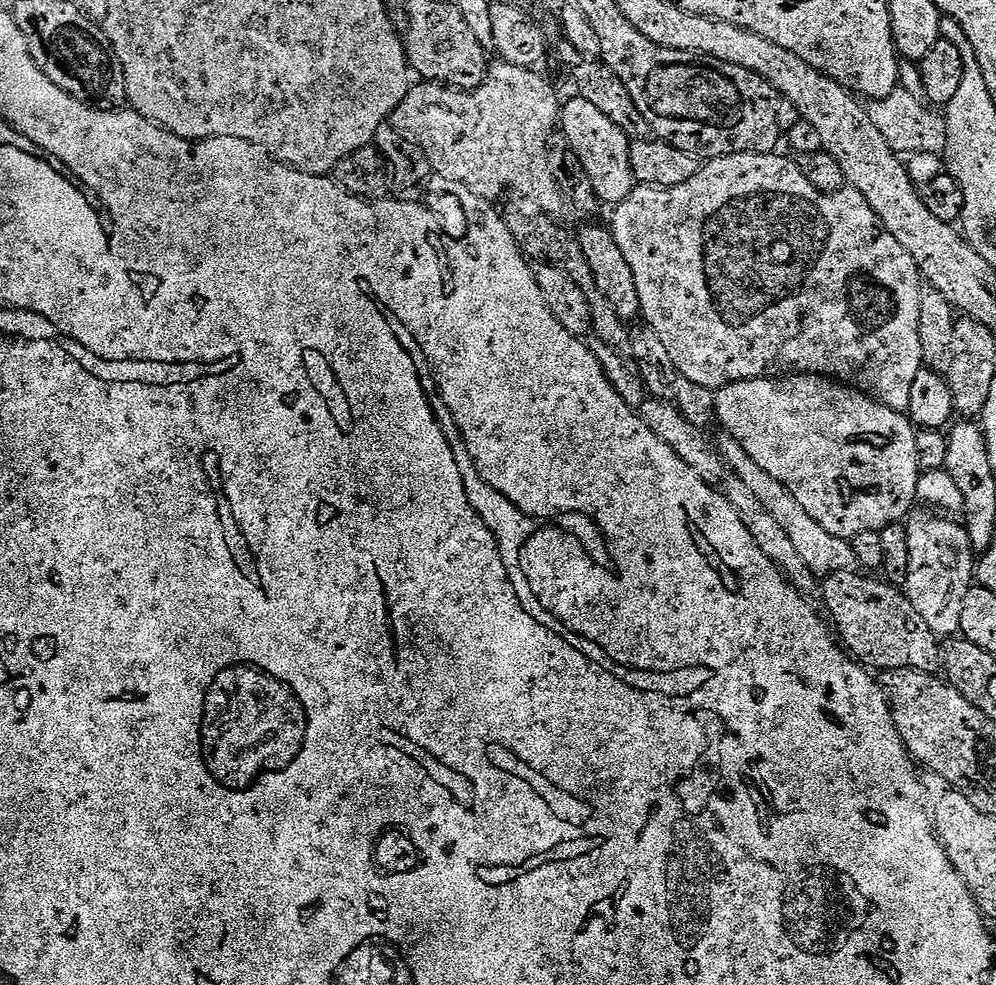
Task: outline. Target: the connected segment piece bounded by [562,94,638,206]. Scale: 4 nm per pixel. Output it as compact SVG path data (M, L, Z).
M579 94L573 95L573 100L563 101L562 118L563 114L562 136L572 143L571 151L575 153L589 176L597 201L601 205L608 204L607 206L621 204L638 187L630 162L632 149L630 137L621 128L614 126L614 122L610 122L610 118L606 118L606 114L598 110L598 106L586 102L586 98L582 98Z

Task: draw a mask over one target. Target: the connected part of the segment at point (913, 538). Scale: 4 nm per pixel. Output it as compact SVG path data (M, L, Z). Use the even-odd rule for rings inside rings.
M911 520L906 524L909 562L905 596L938 638L953 637L960 632L966 594L976 578L976 553L969 532L959 521Z

